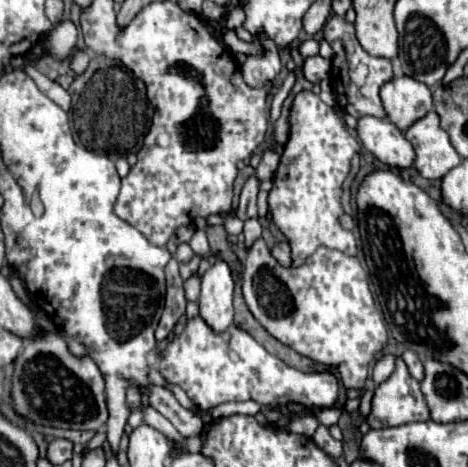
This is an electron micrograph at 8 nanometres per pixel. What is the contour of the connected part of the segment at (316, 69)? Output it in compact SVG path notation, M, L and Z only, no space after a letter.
M311 56L311 58L305 58L305 64L303 64L303 76L309 80L309 82L321 82L325 78L329 78L329 72L331 72L331 62L321 58L321 56Z

